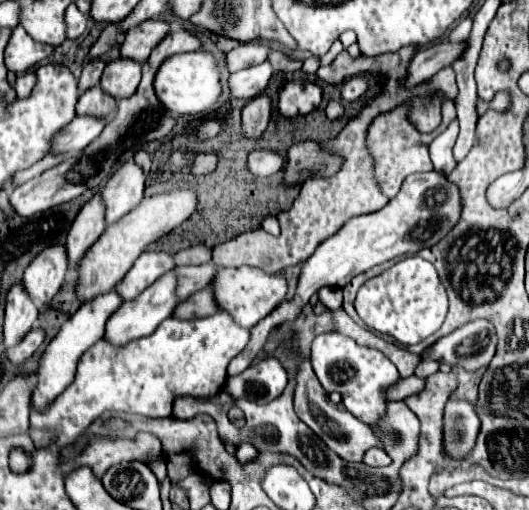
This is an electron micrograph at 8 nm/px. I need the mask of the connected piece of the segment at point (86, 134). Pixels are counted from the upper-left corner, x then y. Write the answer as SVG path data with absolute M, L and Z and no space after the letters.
M77 115L65 129L61 129L61 133L57 133L57 145L53 145L53 153L79 153L101 135L107 121L107 117Z

